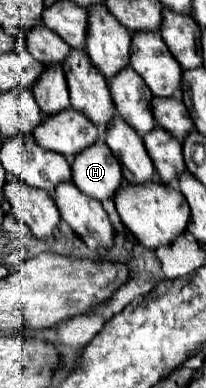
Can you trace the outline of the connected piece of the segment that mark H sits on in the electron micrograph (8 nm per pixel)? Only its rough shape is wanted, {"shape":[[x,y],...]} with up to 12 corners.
{"shape":[[105,144],[71,162],[73,184],[91,198],[113,198],[121,164]]}

